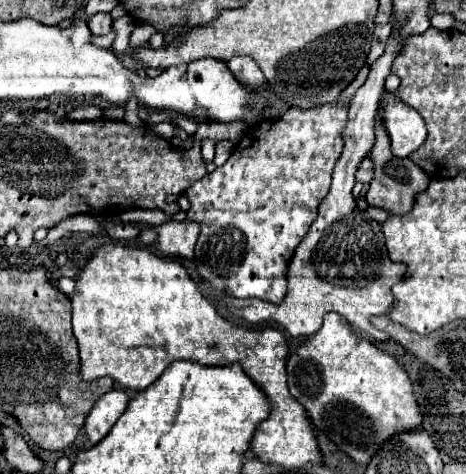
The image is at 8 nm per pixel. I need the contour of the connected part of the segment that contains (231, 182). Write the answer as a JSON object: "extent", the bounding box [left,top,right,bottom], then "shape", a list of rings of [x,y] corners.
{"extent":[186,105,348,303],"shape":[[[320,105],[306,111],[290,107],[280,119],[250,127],[250,131],[236,145],[232,157],[218,171],[208,173],[186,191],[186,197],[192,203],[188,219],[200,223],[202,227],[202,237],[196,243],[194,259],[204,281],[238,299],[258,297],[272,303],[284,301],[290,257],[316,219],[318,205],[328,195],[332,169],[340,157],[340,149],[344,147],[342,131],[346,117],[348,107],[342,105]]]}

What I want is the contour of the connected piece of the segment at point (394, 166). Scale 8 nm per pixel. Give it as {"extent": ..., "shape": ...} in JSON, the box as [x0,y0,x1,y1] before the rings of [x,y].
{"extent":[366,111,430,215],"shape":[[[380,111],[376,115],[376,143],[372,147],[370,159],[374,161],[374,179],[372,179],[370,189],[366,193],[368,205],[384,209],[390,215],[406,215],[414,207],[416,195],[428,189],[430,177],[424,171],[420,171],[420,167],[416,167],[410,159],[392,157],[388,135],[384,135],[384,125],[380,125]]]}

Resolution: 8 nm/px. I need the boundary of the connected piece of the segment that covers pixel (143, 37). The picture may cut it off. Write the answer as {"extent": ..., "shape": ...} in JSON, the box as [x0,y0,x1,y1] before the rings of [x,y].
{"extent":[129,23,156,48],"shape":[[[149,23],[137,24],[133,30],[129,43],[135,48],[149,42],[151,36],[156,33],[156,29]]]}

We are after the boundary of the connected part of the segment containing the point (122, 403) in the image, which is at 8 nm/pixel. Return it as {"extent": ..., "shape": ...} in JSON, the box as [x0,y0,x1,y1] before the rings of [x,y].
{"extent":[84,389,128,445],"shape":[[[112,389],[94,403],[92,411],[86,417],[86,425],[84,425],[92,445],[102,441],[110,433],[118,417],[124,413],[126,405],[128,405],[128,397],[122,389]]]}

